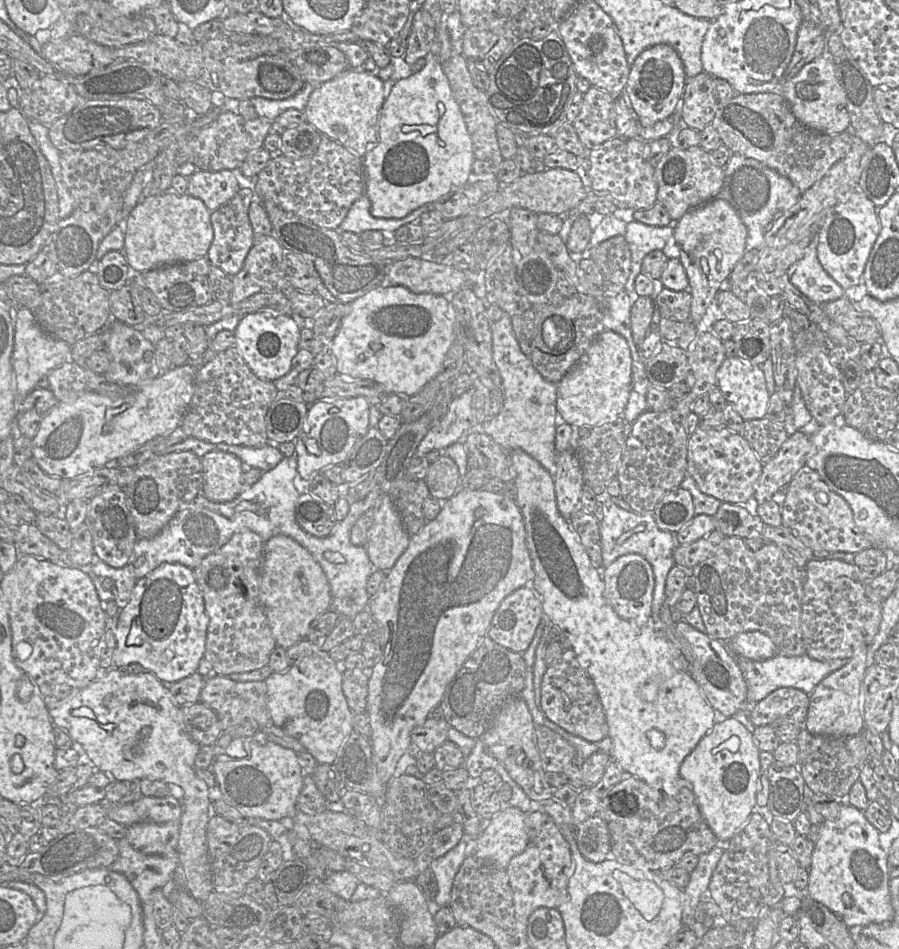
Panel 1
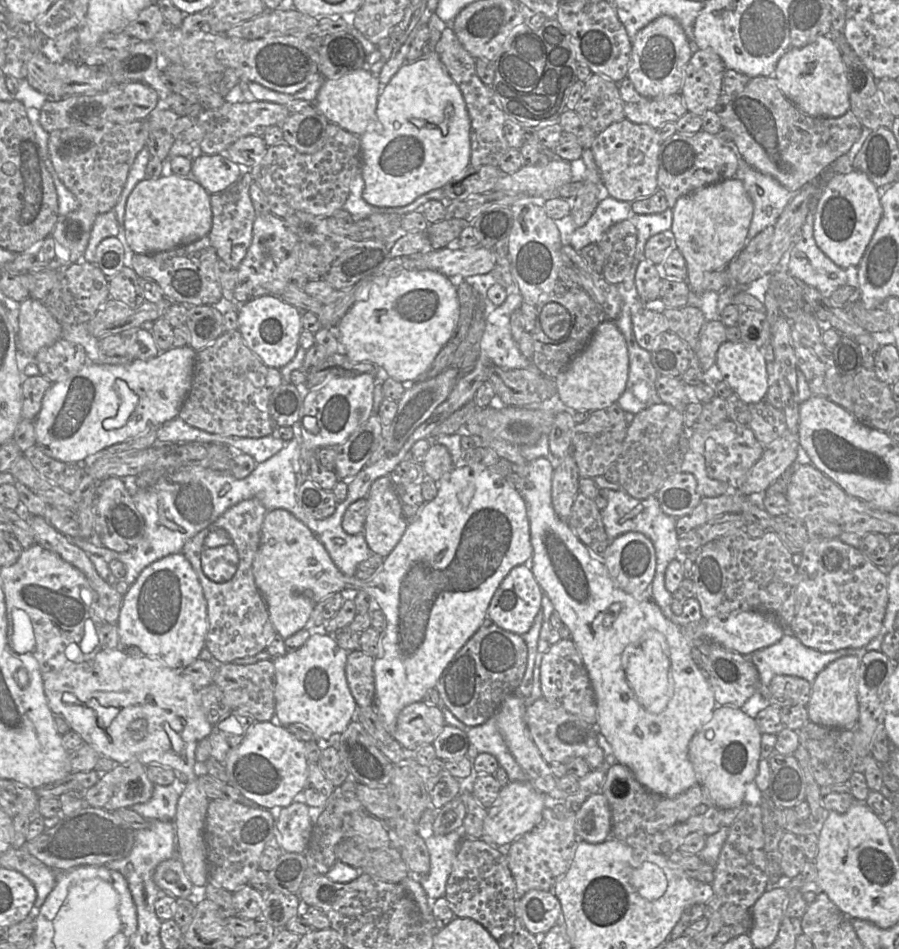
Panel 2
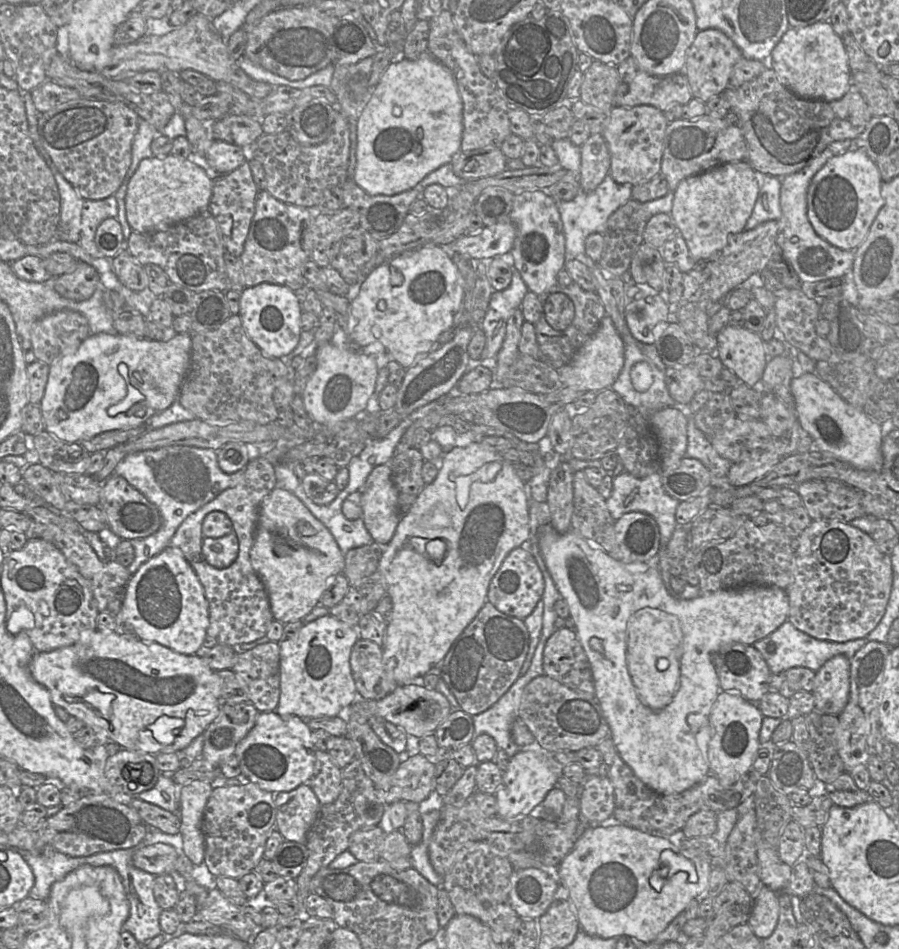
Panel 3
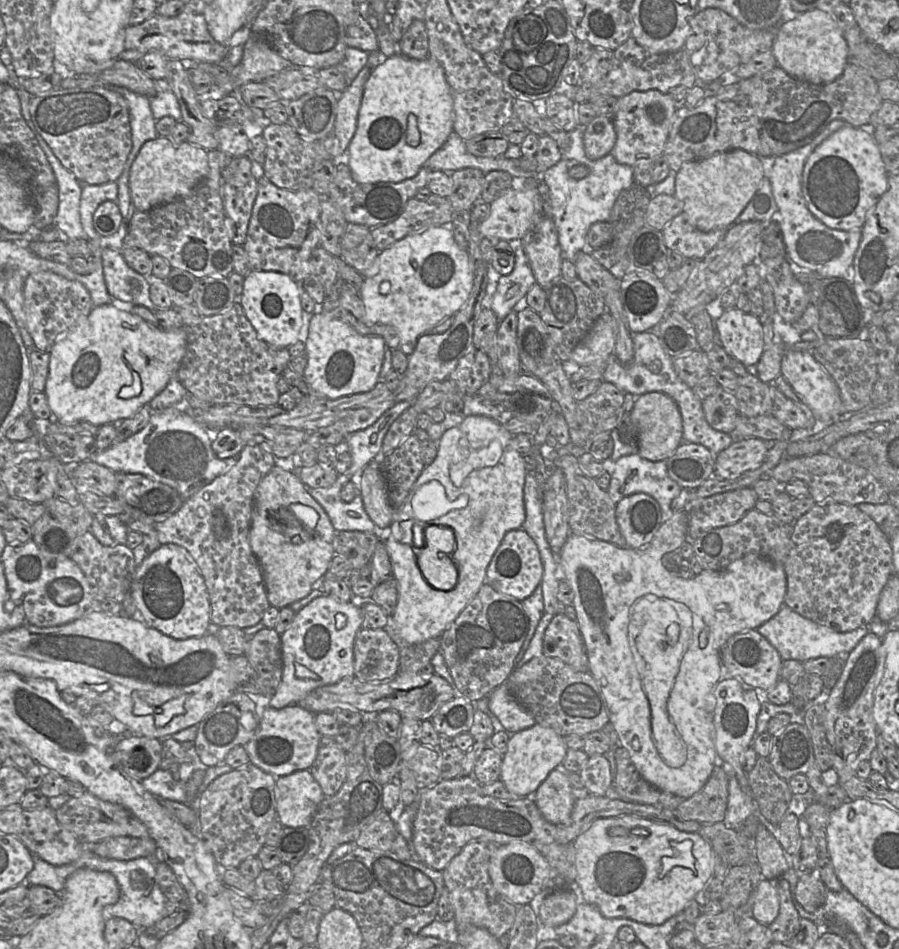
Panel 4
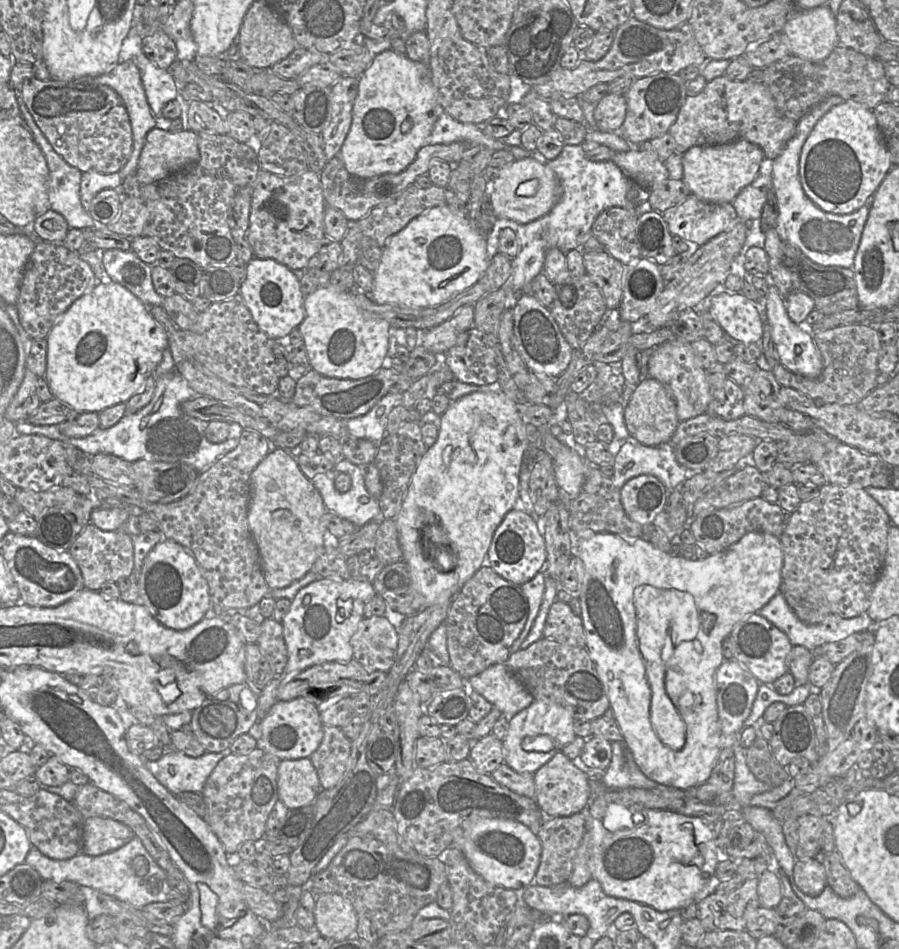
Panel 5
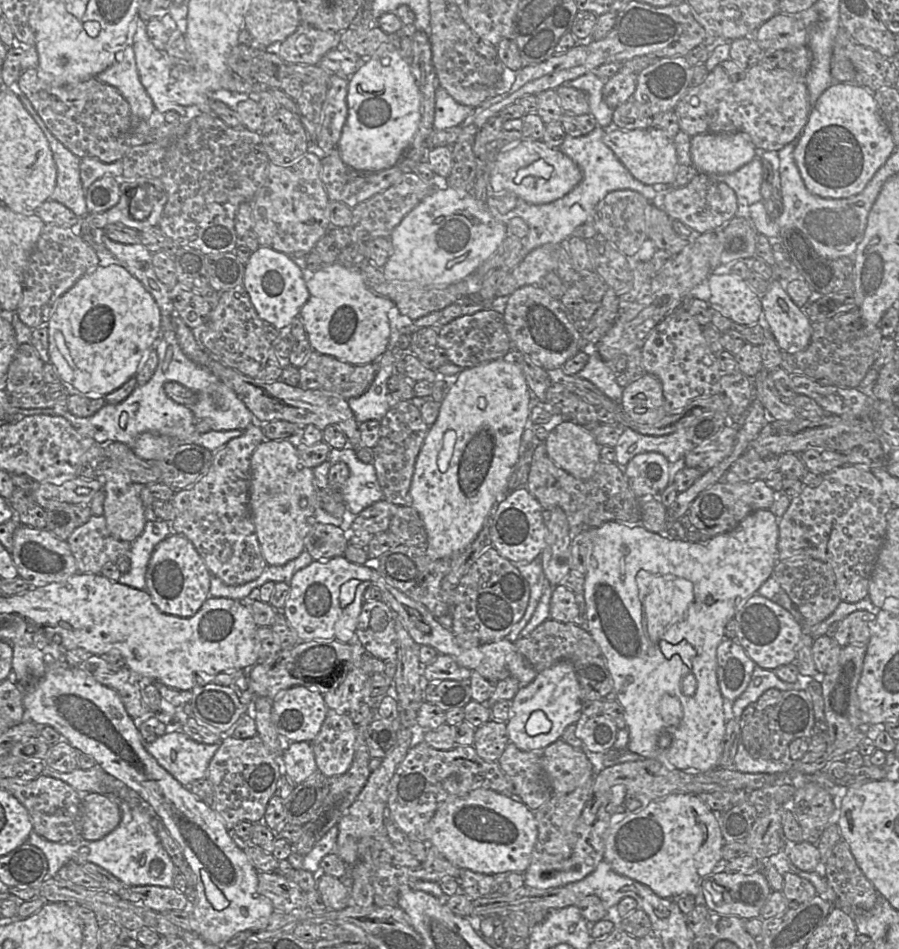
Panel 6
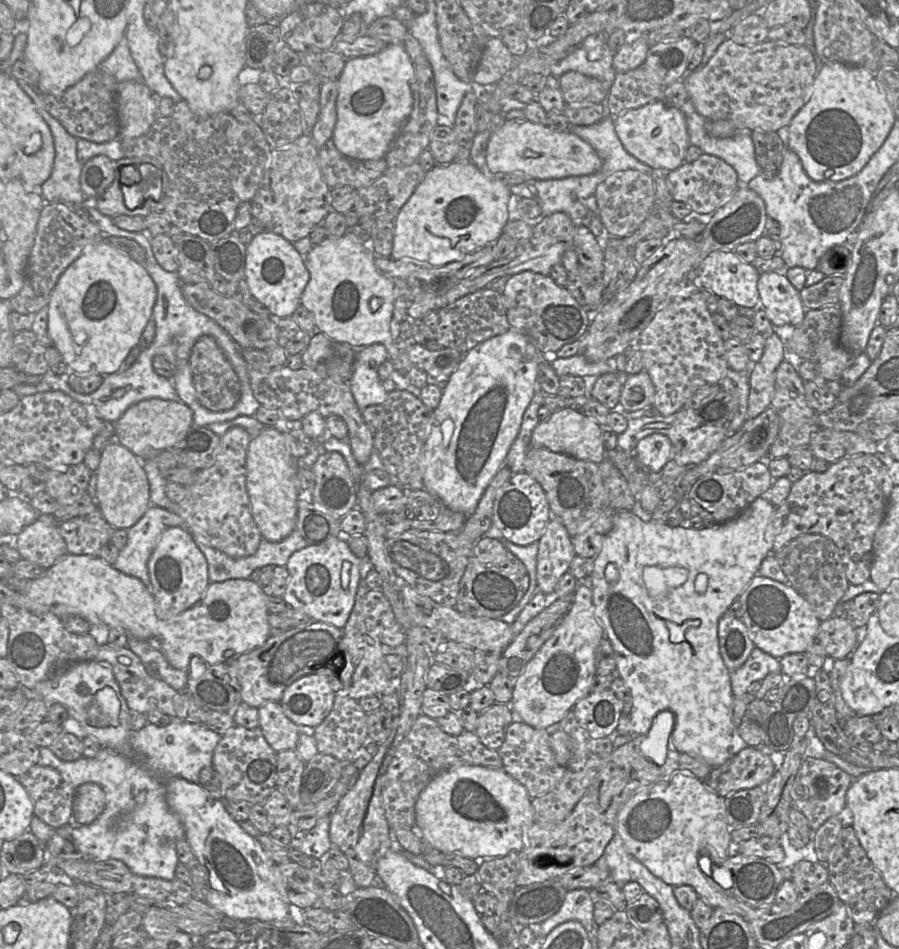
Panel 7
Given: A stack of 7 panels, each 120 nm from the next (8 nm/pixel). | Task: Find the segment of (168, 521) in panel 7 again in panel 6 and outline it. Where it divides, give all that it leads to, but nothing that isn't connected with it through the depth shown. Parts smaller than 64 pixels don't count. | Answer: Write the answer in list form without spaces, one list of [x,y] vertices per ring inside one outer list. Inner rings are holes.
[[[161,519],[147,520],[141,534],[131,542],[130,568],[121,574],[117,582],[145,590],[145,574],[150,557],[158,543],[171,533],[173,532],[168,522]]]

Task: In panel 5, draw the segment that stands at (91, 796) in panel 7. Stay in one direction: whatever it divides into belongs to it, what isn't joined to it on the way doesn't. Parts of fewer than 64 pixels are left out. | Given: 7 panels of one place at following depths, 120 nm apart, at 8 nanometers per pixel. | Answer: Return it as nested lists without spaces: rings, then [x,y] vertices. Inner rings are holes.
[[[91,817],[83,821],[82,852],[99,856],[127,844],[135,834],[123,823],[105,817]]]

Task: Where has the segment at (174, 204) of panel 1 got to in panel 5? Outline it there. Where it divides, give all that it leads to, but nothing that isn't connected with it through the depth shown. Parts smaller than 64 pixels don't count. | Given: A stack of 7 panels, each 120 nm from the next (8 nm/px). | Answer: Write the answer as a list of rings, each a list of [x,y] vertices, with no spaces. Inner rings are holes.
[[[154,127],[146,135],[135,173],[137,181],[151,184],[197,162],[198,141],[198,135],[189,129],[171,132]]]

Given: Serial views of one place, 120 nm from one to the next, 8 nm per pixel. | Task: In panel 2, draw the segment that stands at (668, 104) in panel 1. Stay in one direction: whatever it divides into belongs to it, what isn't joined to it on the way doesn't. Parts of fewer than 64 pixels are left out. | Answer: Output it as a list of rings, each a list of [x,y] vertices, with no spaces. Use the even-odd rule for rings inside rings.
[[[666,15],[658,17],[642,28],[631,44],[627,77],[640,95],[659,99],[681,91],[686,66],[694,47],[674,18]]]

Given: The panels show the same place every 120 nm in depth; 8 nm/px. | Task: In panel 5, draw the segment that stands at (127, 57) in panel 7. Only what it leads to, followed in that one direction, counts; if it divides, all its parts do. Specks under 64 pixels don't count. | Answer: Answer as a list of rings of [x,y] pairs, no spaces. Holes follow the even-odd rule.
[[[127,60],[123,62],[118,62],[118,64],[108,73],[91,77],[91,78],[81,78],[78,80],[73,80],[69,83],[98,83],[112,88],[123,100],[126,110],[129,115],[130,124],[132,128],[133,136],[133,149],[129,161],[126,165],[119,171],[122,177],[122,182],[125,178],[130,175],[135,175],[141,151],[143,149],[146,135],[155,126],[155,114],[153,113],[148,101],[147,96],[142,84],[140,71],[133,60]]]

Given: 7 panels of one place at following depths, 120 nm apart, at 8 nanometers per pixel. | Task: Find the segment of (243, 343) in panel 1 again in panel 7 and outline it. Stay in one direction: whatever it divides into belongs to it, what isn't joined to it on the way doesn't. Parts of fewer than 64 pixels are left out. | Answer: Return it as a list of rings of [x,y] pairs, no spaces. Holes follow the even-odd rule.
[[[264,230],[255,235],[246,247],[245,280],[251,294],[271,315],[284,318],[292,316],[301,305],[301,295],[309,281],[309,274],[303,257],[294,248],[293,243]]]

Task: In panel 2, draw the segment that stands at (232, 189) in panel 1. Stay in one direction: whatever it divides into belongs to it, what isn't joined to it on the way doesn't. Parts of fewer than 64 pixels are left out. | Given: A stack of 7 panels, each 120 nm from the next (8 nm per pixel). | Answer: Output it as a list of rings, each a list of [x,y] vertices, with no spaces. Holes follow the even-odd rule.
[[[202,154],[192,165],[192,176],[211,195],[234,184],[240,174],[240,165],[223,154]]]

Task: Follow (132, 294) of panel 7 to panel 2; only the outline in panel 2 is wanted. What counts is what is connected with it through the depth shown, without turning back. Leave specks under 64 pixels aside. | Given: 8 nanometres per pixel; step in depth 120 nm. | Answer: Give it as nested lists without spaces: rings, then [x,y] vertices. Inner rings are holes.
[[[186,345],[183,347],[171,347],[169,350],[160,352],[156,357],[149,360],[135,359],[125,364],[96,364],[87,361],[82,368],[68,378],[52,383],[44,395],[40,413],[35,420],[36,443],[48,456],[56,460],[78,463],[84,466],[84,460],[87,457],[123,442],[128,438],[142,434],[150,428],[158,428],[179,415],[180,408],[191,388],[195,355],[196,351],[191,346]]]

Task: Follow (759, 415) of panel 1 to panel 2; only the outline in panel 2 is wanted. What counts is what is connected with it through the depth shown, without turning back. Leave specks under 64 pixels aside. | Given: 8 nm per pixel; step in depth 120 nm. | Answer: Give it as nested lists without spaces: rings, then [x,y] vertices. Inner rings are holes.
[[[727,340],[717,351],[716,363],[722,379],[744,403],[765,399],[770,383],[762,348]]]

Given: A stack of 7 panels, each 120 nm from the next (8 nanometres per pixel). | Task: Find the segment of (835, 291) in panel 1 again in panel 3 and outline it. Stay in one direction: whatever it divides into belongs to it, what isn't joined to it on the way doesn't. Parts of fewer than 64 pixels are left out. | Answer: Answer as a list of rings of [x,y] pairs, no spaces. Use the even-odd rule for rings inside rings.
[[[855,140],[835,141],[807,168],[781,178],[780,205],[783,213],[783,233],[779,234],[777,245],[782,249],[786,259],[791,262],[802,282],[820,282],[830,278],[842,278],[847,273],[853,272],[856,251],[842,250],[820,237],[811,225],[807,212],[807,193],[813,177],[830,158],[850,150],[852,143],[855,143]]]

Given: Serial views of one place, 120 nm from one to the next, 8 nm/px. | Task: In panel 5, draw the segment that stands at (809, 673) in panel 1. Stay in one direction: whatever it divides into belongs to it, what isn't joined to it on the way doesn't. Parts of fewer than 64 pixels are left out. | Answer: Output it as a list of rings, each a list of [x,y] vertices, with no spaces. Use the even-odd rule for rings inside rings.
[[[779,592],[760,611],[759,614],[767,619],[776,628],[786,634],[792,646],[803,646],[813,653],[813,650],[826,643],[836,642],[854,633],[869,630],[875,623],[867,612],[853,618],[842,618],[836,614],[828,615],[818,624],[807,624],[801,621],[791,610],[786,599]]]

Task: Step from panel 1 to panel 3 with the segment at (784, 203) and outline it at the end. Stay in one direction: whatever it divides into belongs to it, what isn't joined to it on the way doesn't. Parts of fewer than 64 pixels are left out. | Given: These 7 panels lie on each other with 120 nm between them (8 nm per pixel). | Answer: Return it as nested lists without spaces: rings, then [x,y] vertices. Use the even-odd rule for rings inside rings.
[[[756,172],[760,193],[745,230],[751,230],[768,221],[782,221],[780,205],[781,179],[774,176],[763,177]]]

